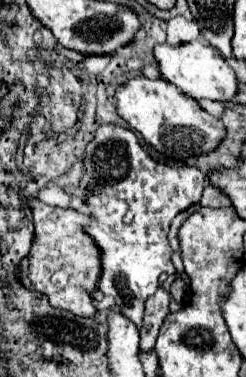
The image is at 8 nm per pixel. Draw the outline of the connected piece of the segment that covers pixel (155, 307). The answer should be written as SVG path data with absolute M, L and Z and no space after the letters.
M159 286L157 292L147 298L143 328L139 330L141 332L141 350L153 350L157 332L169 314L169 300L171 300L171 294L163 286Z

